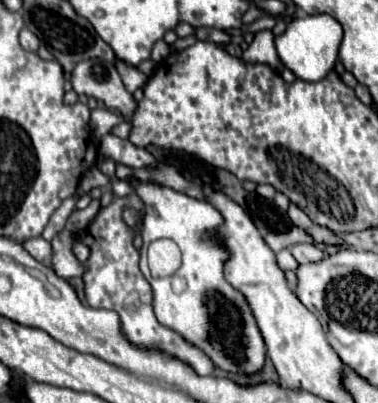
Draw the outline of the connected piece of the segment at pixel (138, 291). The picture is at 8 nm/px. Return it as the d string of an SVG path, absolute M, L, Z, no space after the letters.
M123 196L123 198L113 198L113 202L107 208L101 208L95 220L89 224L89 228L79 234L79 240L89 248L89 258L83 262L85 272L83 272L83 284L85 284L85 298L87 306L91 308L105 308L105 310L115 310L121 318L121 328L123 336L131 340L137 348L163 348L167 356L175 356L175 360L183 360L189 368L193 368L199 376L211 376L213 374L213 364L211 360L195 346L187 344L179 334L173 330L161 326L155 318L153 312L153 292L151 284L147 284L145 276L139 270L139 250L133 246L133 236L135 230L123 222L123 208L133 208L137 212L137 218L143 220L143 200L139 196Z

